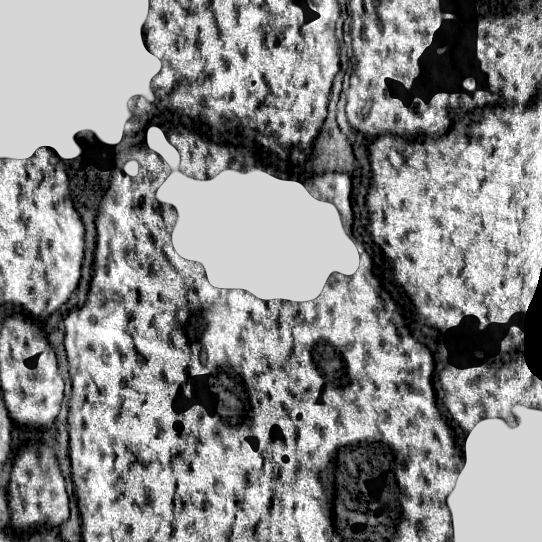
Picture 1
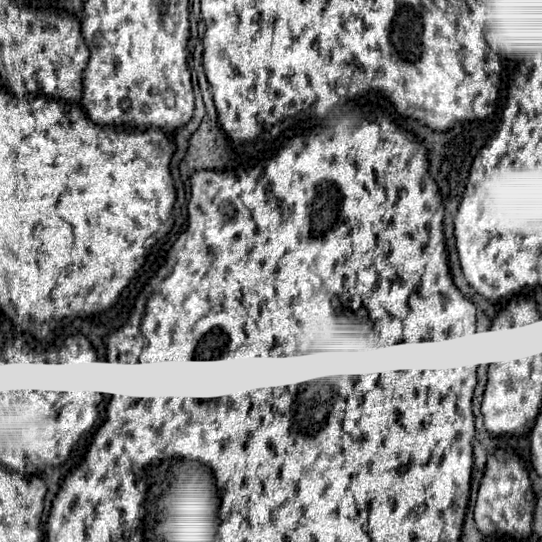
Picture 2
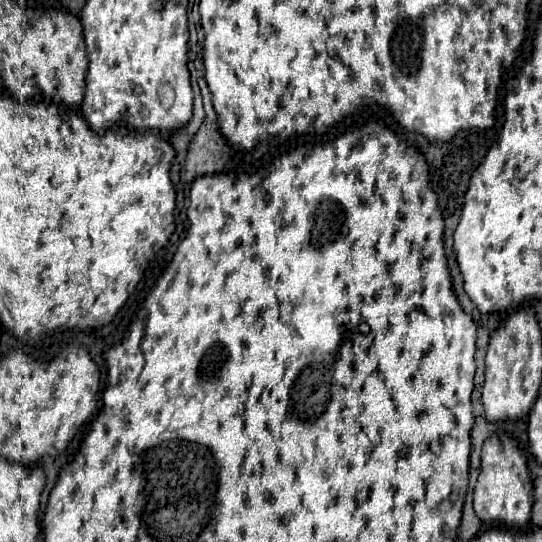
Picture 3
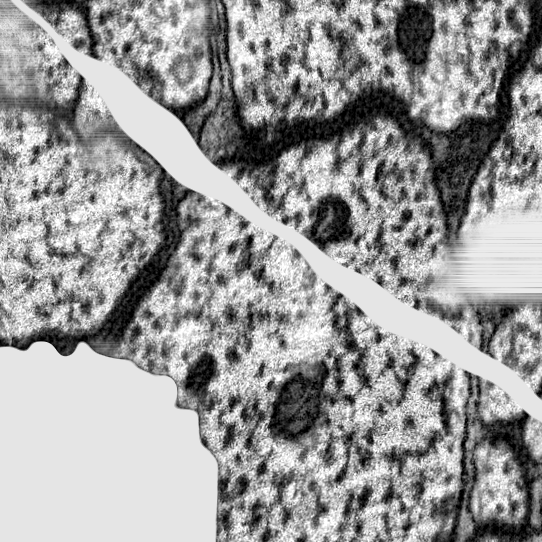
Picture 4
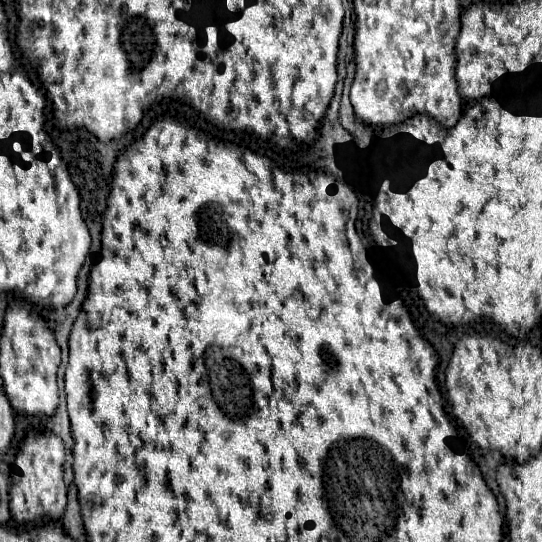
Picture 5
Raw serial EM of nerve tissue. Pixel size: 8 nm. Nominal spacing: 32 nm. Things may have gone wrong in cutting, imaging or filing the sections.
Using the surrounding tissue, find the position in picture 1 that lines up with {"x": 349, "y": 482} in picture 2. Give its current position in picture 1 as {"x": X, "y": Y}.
{"x": 193, "y": 473}

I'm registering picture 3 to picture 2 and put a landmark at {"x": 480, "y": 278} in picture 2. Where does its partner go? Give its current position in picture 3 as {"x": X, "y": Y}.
{"x": 482, "y": 292}

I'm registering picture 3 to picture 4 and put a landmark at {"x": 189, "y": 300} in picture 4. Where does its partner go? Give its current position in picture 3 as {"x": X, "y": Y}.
{"x": 197, "y": 291}

